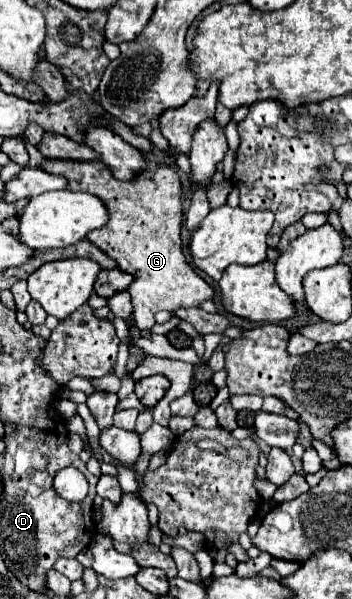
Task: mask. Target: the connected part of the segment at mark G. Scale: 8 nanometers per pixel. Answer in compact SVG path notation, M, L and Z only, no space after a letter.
M48 158L42 170L50 174L64 176L68 180L68 190L82 190L96 198L100 198L108 210L108 222L86 234L96 248L114 258L118 270L134 276L128 292L132 296L134 306L134 324L140 330L152 328L154 314L160 310L178 310L198 306L204 300L214 298L214 290L208 282L204 282L184 260L180 228L182 228L182 184L176 170L170 166L154 166L148 164L140 170L134 180L122 182L116 180L106 166L98 160L60 160Z

